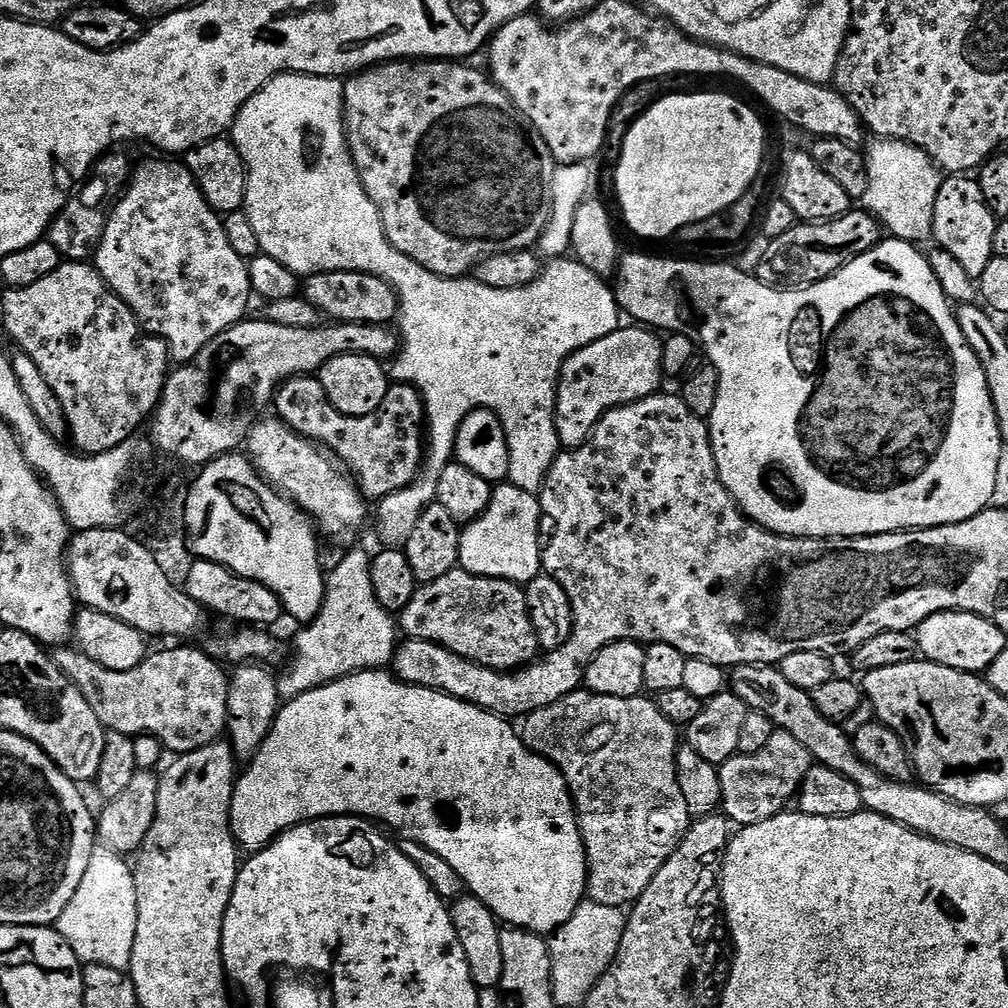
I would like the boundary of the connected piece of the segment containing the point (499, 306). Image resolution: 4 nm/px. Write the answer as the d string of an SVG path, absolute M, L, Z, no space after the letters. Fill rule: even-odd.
M289 72L273 76L259 92L254 93L240 108L240 112L230 129L230 139L235 144L238 154L242 154L242 162L248 167L248 185L246 186L243 211L248 213L250 222L258 234L258 242L263 255L285 261L288 269L300 278L310 277L316 272L365 272L366 274L381 276L396 291L396 299L400 302L398 336L402 341L402 351L391 361L390 376L393 381L410 384L420 391L420 396L424 400L424 418L426 421L426 455L422 471L415 482L386 498L382 498L375 505L374 524L376 520L376 536L381 540L381 545L403 546L410 542L410 534L414 534L414 526L418 526L418 518L422 518L422 514L436 499L438 478L442 476L442 470L447 464L453 463L456 451L456 432L460 428L461 422L475 408L489 408L499 418L506 430L508 449L510 450L508 480L511 484L533 494L539 493L540 489L544 487L544 479L548 476L550 466L556 460L562 448L556 429L556 383L560 380L560 368L564 365L564 361L574 355L580 348L590 346L590 342L598 342L598 338L606 338L606 334L616 331L622 324L622 320L620 320L622 309L620 303L616 300L616 293L610 287L609 281L603 276L594 274L579 260L569 258L569 260L556 260L549 268L547 265L532 284L526 284L514 290L494 290L494 286L486 286L475 278L436 276L418 262L411 260L406 254L402 254L386 238L382 218L378 214L374 202L370 202L370 198L356 173L352 155L348 152L348 138L344 130L344 85L339 79L331 76L305 76L302 72ZM312 148L324 150L324 168L304 168L304 154L312 154L310 152Z

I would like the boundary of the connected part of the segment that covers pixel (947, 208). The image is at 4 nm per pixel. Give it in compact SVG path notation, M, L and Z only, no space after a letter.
M952 174L941 179L938 198L934 202L932 236L939 247L962 262L966 274L978 278L982 270L990 266L997 223L997 216L992 213L990 206L986 206L986 198L982 198L979 179L968 174Z

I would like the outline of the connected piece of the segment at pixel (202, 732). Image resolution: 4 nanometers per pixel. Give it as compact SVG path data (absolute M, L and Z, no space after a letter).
M60 646L55 649L56 664L82 690L86 702L90 702L90 710L98 714L108 732L121 732L133 738L144 733L157 736L163 747L172 754L193 752L207 744L217 743L225 735L228 727L228 681L229 673L224 673L225 665L219 659L211 660L204 652L196 648L168 648L165 652L153 651L144 657L144 661L134 670L106 670L106 666L98 666L86 654L75 647Z

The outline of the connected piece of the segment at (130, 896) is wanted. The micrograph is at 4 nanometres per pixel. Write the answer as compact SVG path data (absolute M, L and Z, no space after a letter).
M111 847L95 848L86 874L82 874L74 898L70 898L70 906L62 910L54 925L84 964L114 966L114 970L132 967L134 934L138 934L138 890L133 865L124 860L127 859Z

